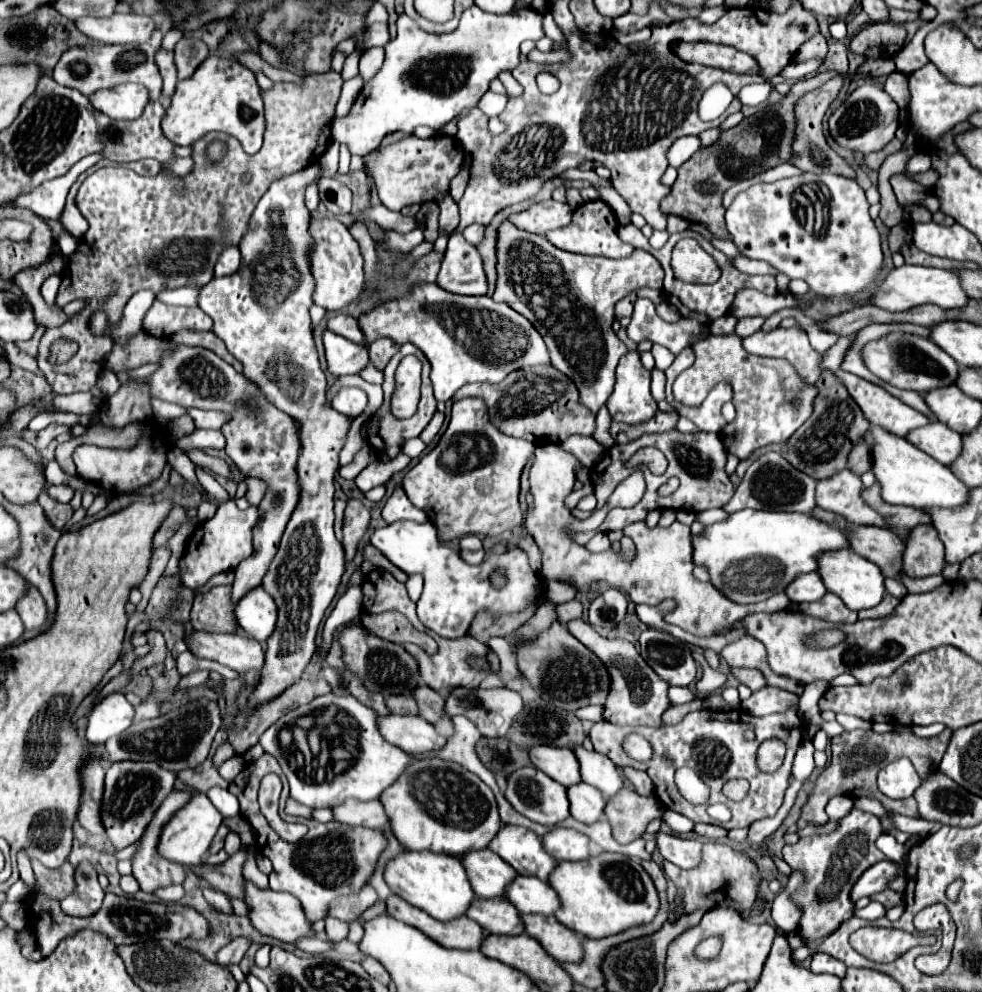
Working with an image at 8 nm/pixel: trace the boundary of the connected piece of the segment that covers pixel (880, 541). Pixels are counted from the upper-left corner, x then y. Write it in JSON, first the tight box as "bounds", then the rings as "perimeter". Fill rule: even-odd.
{"bounds":[811,507,905,577],"perimeter":[[[813,507],[811,515],[825,523],[837,523],[843,529],[849,529],[851,549],[861,557],[875,563],[885,577],[897,577],[903,565],[903,547],[905,543],[897,539],[889,529],[875,525],[853,525],[837,513],[829,513],[821,507]]]}

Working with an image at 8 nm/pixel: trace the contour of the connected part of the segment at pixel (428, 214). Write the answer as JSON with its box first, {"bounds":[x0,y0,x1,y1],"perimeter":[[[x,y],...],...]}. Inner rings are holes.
{"bounds":[416,203,439,241],"perimeter":[[[425,203],[425,205],[421,205],[419,215],[416,214],[416,218],[417,217],[423,218],[427,226],[427,231],[424,231],[424,238],[429,239],[429,241],[437,239],[437,229],[439,229],[439,225],[437,225],[439,207],[437,207],[435,203]]]}

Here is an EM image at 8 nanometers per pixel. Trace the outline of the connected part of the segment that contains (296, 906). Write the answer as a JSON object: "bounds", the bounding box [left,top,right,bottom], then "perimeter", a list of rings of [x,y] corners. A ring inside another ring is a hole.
{"bounds":[243,881,315,943],"perimeter":[[[245,881],[245,897],[243,897],[243,901],[245,901],[247,909],[249,909],[247,917],[249,917],[251,925],[257,931],[261,931],[263,935],[275,937],[275,939],[285,941],[285,943],[295,943],[299,937],[315,937],[311,933],[311,923],[303,915],[301,903],[293,895],[277,893],[273,889],[259,889],[251,881]]]}

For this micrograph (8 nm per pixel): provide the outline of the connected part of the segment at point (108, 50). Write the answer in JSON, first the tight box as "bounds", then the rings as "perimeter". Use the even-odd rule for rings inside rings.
{"bounds":[53,29,161,99],"perimeter":[[[155,29],[151,39],[147,43],[127,43],[127,45],[83,45],[83,47],[71,47],[67,49],[59,63],[53,69],[53,79],[59,85],[65,87],[73,87],[77,91],[81,91],[83,95],[91,95],[97,89],[105,89],[105,87],[115,87],[119,85],[119,81],[131,81],[131,83],[141,83],[147,87],[151,99],[159,99],[161,97],[161,75],[159,69],[155,65],[155,51],[161,47],[161,31]]]}

